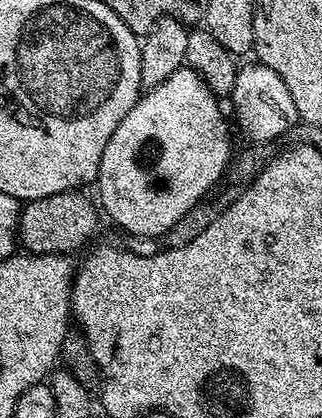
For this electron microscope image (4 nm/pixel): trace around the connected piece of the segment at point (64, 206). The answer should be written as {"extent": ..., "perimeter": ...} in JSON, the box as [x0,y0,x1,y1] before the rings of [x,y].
{"extent":[18,190,100,256],"perimeter":[[[71,190],[60,194],[48,194],[48,198],[25,201],[18,223],[21,247],[35,256],[44,254],[70,256],[75,254],[74,252],[81,253],[91,243],[89,240],[93,238],[94,231],[98,228],[98,216],[100,217],[95,201],[93,199],[90,201],[84,193],[82,190]]]}

